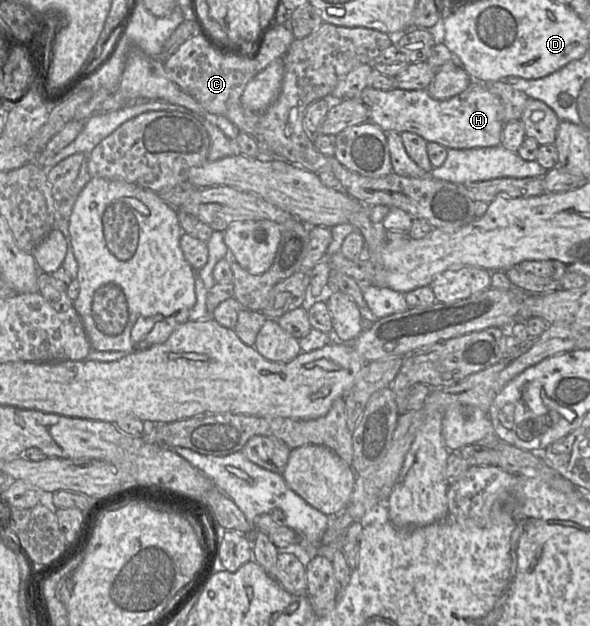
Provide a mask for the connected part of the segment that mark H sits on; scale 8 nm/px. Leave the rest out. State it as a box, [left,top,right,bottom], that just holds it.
[360,81,504,149]

